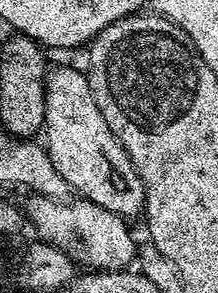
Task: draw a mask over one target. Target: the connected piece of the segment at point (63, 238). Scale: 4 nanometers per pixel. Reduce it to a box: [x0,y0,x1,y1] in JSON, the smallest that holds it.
[27,194,138,270]

